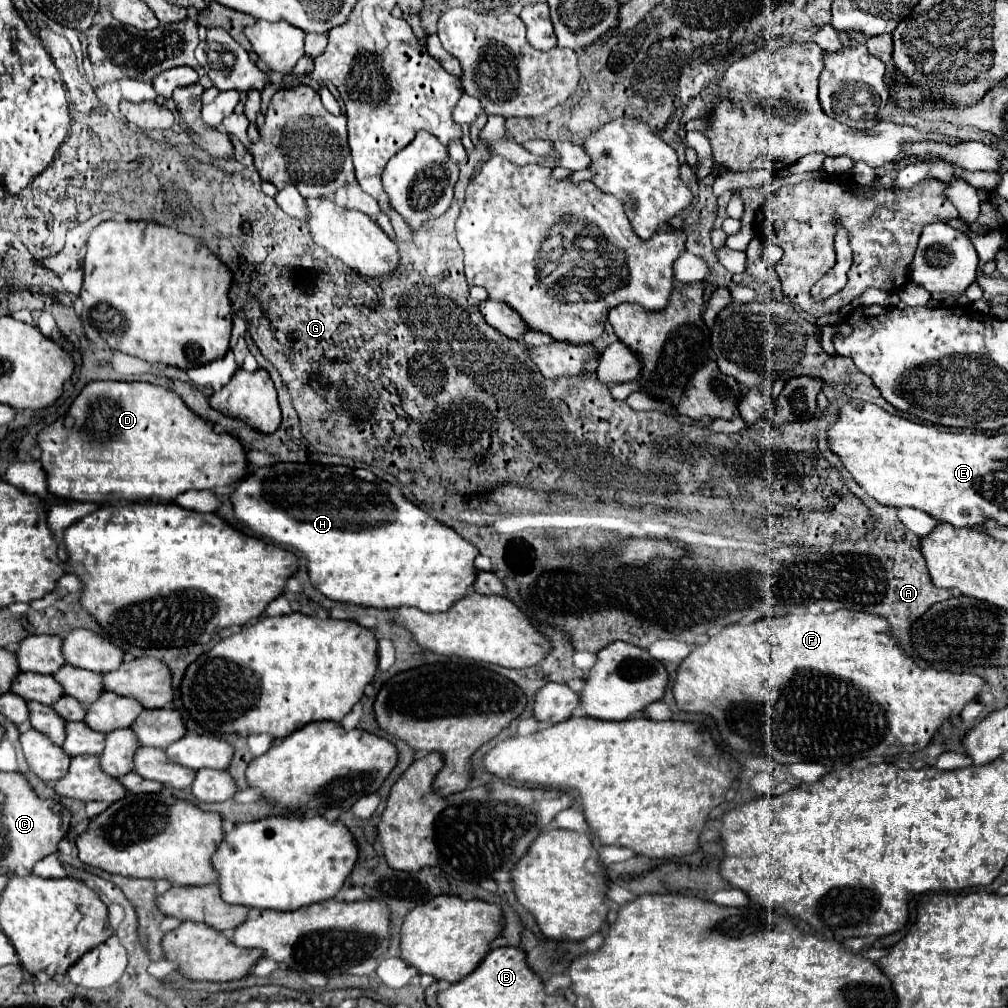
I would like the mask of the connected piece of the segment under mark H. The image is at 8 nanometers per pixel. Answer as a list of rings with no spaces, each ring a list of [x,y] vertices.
[[[278,463],[272,469],[262,467],[258,471],[254,471],[252,475],[248,475],[246,479],[242,479],[236,485],[234,495],[230,497],[232,505],[234,505],[234,513],[238,519],[242,519],[256,537],[280,545],[280,547],[288,547],[294,551],[300,551],[308,557],[308,571],[310,571],[310,581],[312,585],[324,593],[326,597],[334,599],[334,601],[342,601],[342,603],[354,603],[354,605],[366,605],[366,607],[378,607],[378,609],[398,609],[398,607],[418,607],[420,611],[426,613],[438,613],[438,611],[448,611],[450,605],[454,605],[458,599],[466,597],[476,581],[476,567],[474,567],[474,559],[478,557],[478,549],[474,545],[470,545],[468,541],[464,541],[452,527],[432,519],[426,511],[422,511],[420,507],[416,507],[412,501],[408,501],[402,491],[394,485],[390,485],[388,481],[376,477],[370,469],[350,469],[350,467],[332,467],[332,465],[314,465],[314,463]]]

